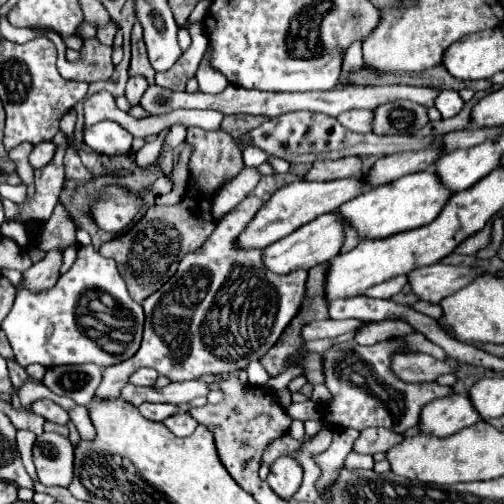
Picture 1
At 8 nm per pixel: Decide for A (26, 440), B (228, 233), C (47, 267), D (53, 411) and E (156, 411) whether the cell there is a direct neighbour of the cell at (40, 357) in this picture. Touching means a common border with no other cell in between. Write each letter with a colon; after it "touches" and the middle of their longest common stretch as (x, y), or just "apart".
A: apart
B: touches (140, 342)
C: touches (41, 291)
D: apart
E: apart

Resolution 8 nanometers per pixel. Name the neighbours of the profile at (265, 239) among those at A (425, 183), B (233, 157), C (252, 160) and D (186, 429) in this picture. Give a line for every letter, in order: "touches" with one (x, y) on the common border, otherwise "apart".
A: touches (352, 198)
B: apart
C: apart
D: apart

